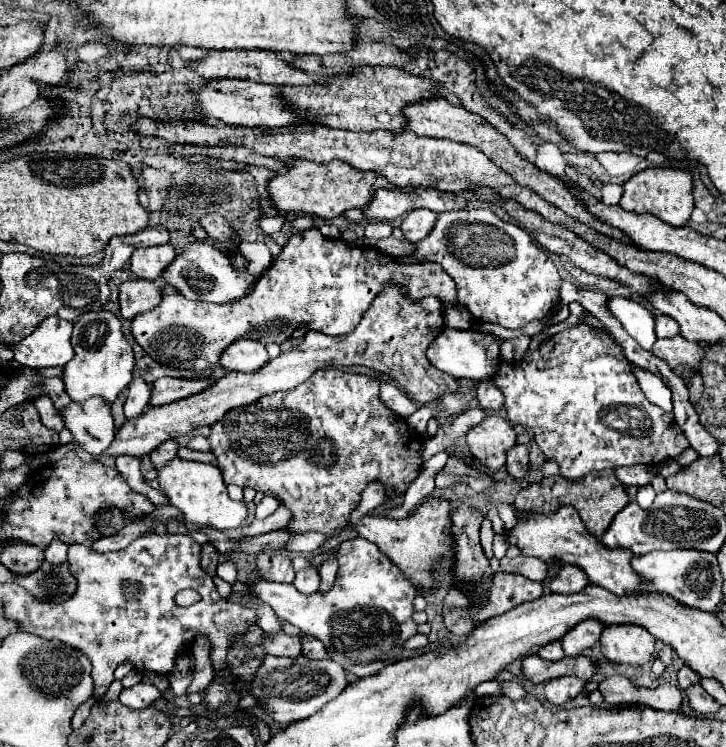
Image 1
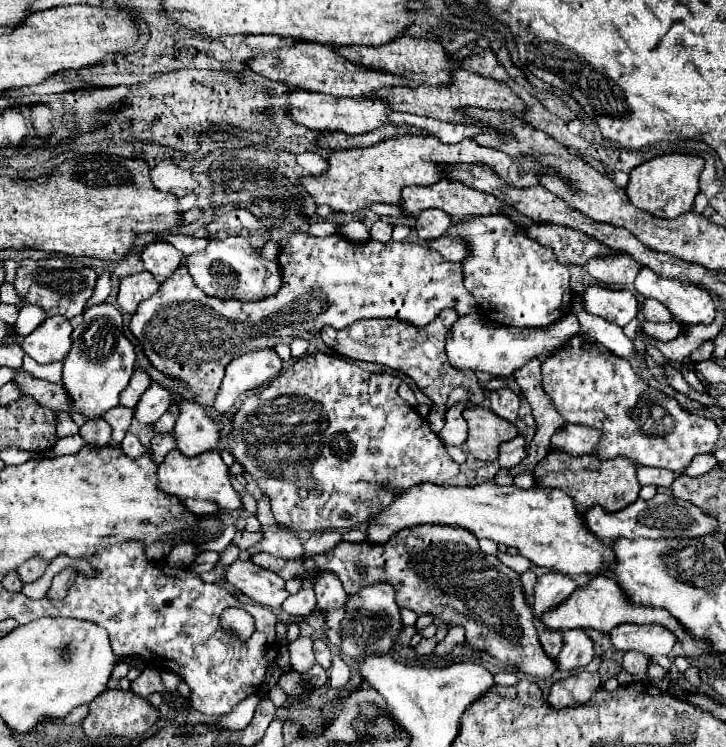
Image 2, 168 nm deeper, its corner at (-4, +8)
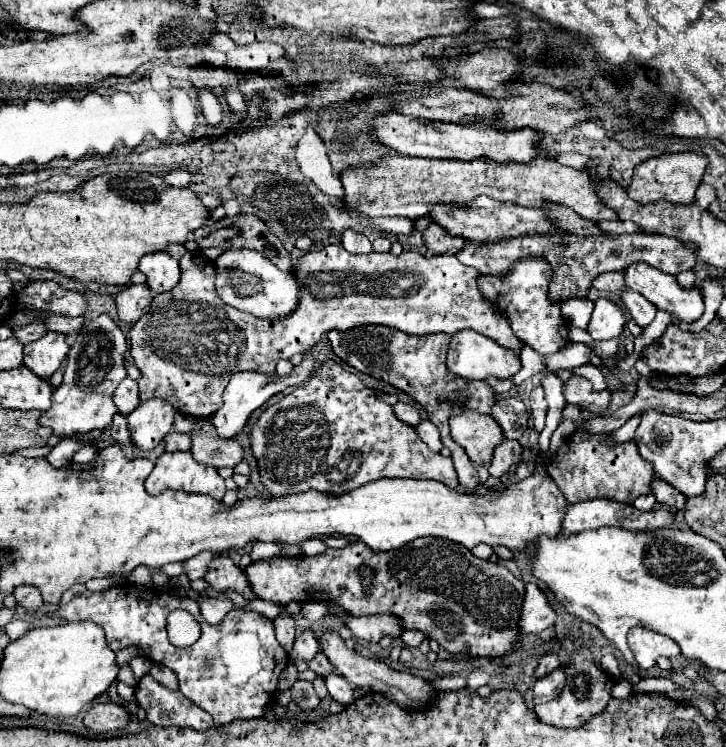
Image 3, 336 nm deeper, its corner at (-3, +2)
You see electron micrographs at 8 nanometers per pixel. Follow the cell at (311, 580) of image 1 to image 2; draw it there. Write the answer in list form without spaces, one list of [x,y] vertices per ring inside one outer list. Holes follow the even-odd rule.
[[[303,579],[299,593],[295,593],[293,597],[287,597],[281,609],[287,611],[289,615],[299,615],[299,617],[305,617],[305,615],[313,613],[315,605],[317,605],[313,587],[315,587],[313,579]]]

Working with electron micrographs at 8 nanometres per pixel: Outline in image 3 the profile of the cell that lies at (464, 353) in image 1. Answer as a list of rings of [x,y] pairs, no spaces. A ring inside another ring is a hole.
[[[458,331],[452,335],[448,347],[448,369],[464,379],[510,379],[520,371],[520,357],[512,353],[512,349],[504,349],[490,337],[484,337],[476,331]]]

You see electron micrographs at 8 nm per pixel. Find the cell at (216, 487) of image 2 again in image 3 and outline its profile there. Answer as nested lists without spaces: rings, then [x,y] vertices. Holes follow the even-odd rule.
[[[164,451],[146,481],[146,489],[152,495],[160,495],[166,489],[204,493],[214,499],[222,499],[226,493],[224,479],[210,465],[198,463],[192,453]]]

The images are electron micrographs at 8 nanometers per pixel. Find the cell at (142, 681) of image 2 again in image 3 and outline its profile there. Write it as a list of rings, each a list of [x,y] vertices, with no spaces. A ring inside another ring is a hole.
[[[144,675],[136,683],[134,697],[136,697],[136,703],[146,711],[148,721],[154,725],[190,727],[196,731],[206,731],[214,727],[214,721],[206,711],[194,705],[180,691],[172,691],[160,685],[150,675]]]

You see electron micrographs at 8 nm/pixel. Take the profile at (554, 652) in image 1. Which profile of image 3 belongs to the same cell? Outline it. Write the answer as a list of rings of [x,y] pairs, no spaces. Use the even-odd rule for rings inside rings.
[[[550,653],[550,655],[544,655],[540,661],[538,661],[538,667],[534,671],[536,677],[546,677],[548,673],[552,673],[554,669],[560,667],[560,661],[558,661],[558,655]]]

